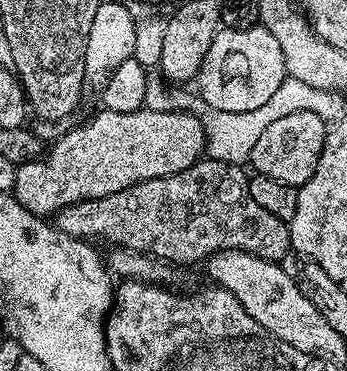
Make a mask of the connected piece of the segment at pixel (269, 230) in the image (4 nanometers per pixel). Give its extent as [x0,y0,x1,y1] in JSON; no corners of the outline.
[54,157,292,266]

